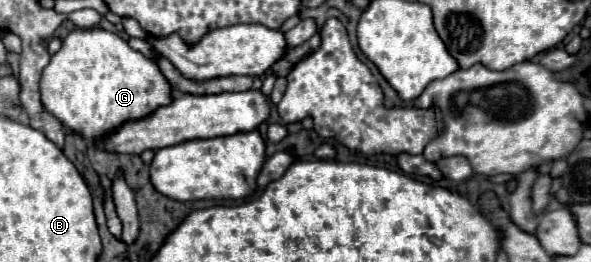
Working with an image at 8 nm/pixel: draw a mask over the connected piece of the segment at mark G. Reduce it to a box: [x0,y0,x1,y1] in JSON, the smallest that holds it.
[40,29,172,141]

